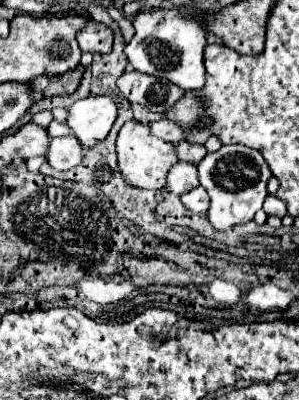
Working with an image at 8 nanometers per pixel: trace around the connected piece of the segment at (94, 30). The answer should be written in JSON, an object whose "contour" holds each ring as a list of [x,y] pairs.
{"contour":[[[88,21],[86,27],[82,27],[76,35],[78,45],[82,51],[90,51],[90,53],[110,53],[112,51],[112,31],[110,27],[96,23],[96,21]]]}

